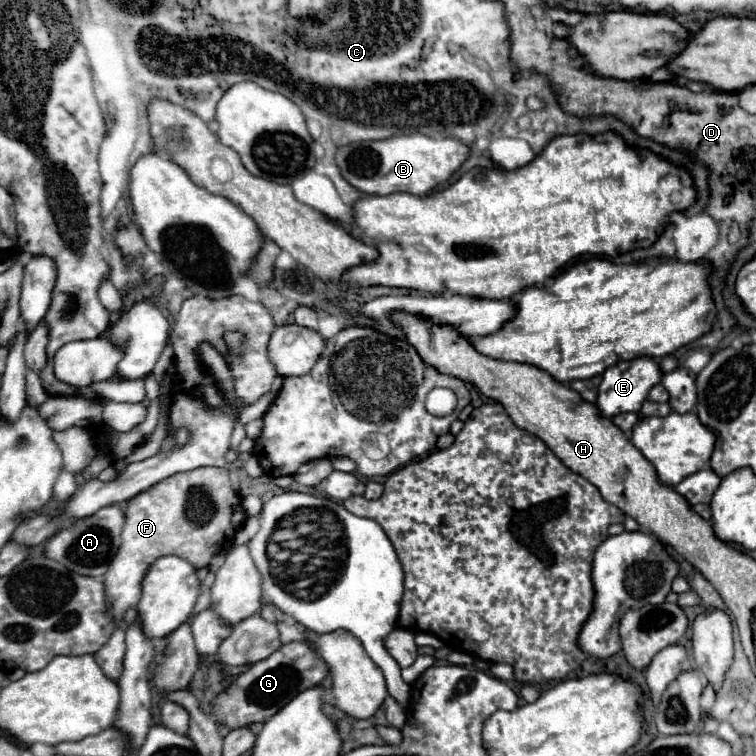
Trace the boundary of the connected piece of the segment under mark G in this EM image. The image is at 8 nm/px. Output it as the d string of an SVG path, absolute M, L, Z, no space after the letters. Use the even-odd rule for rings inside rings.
M292 641L274 651L268 659L254 663L246 673L238 675L214 701L214 717L230 729L248 727L254 721L268 721L276 715L290 699L304 689L320 685L328 675L324 659L306 643Z

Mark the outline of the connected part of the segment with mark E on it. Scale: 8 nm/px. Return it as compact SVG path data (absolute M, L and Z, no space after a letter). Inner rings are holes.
M636 357L634 361L620 361L618 365L612 365L610 369L606 369L606 373L602 375L596 405L598 405L598 409L602 409L602 413L606 413L606 417L614 417L624 411L638 413L642 407L642 401L648 399L650 389L654 385L658 385L660 381L662 381L662 369L656 359Z

